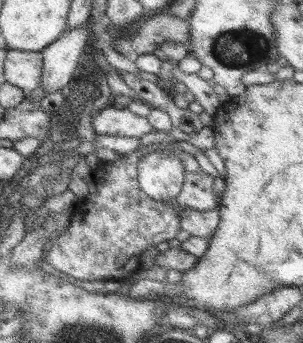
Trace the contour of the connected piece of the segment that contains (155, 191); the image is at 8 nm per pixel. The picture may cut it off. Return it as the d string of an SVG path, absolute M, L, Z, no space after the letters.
M167 150L148 153L138 163L140 190L159 203L176 199L185 181L185 166L178 155Z

